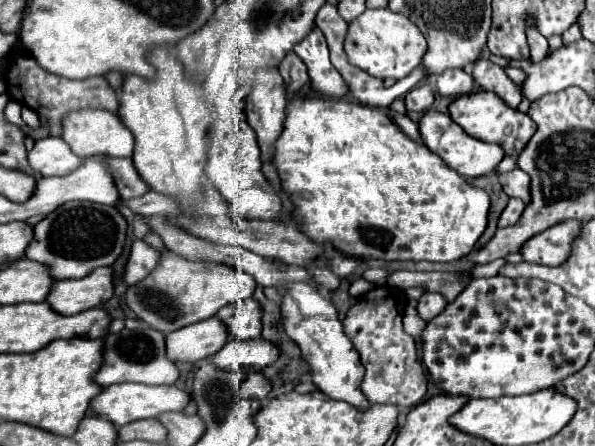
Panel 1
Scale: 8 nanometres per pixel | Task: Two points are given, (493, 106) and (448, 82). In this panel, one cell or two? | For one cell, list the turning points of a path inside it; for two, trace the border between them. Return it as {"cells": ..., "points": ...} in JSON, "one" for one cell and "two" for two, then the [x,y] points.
{"cells":"two","points":[[454,99],[472,93],[477,88]]}

